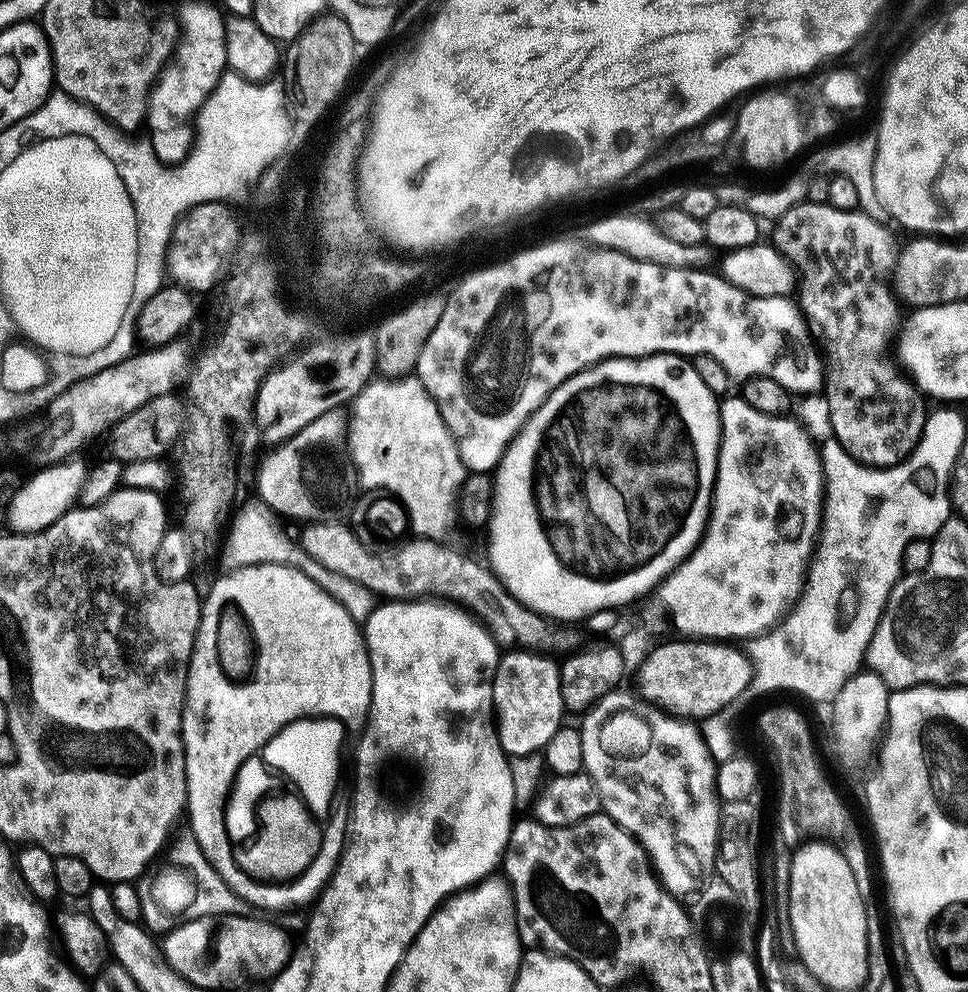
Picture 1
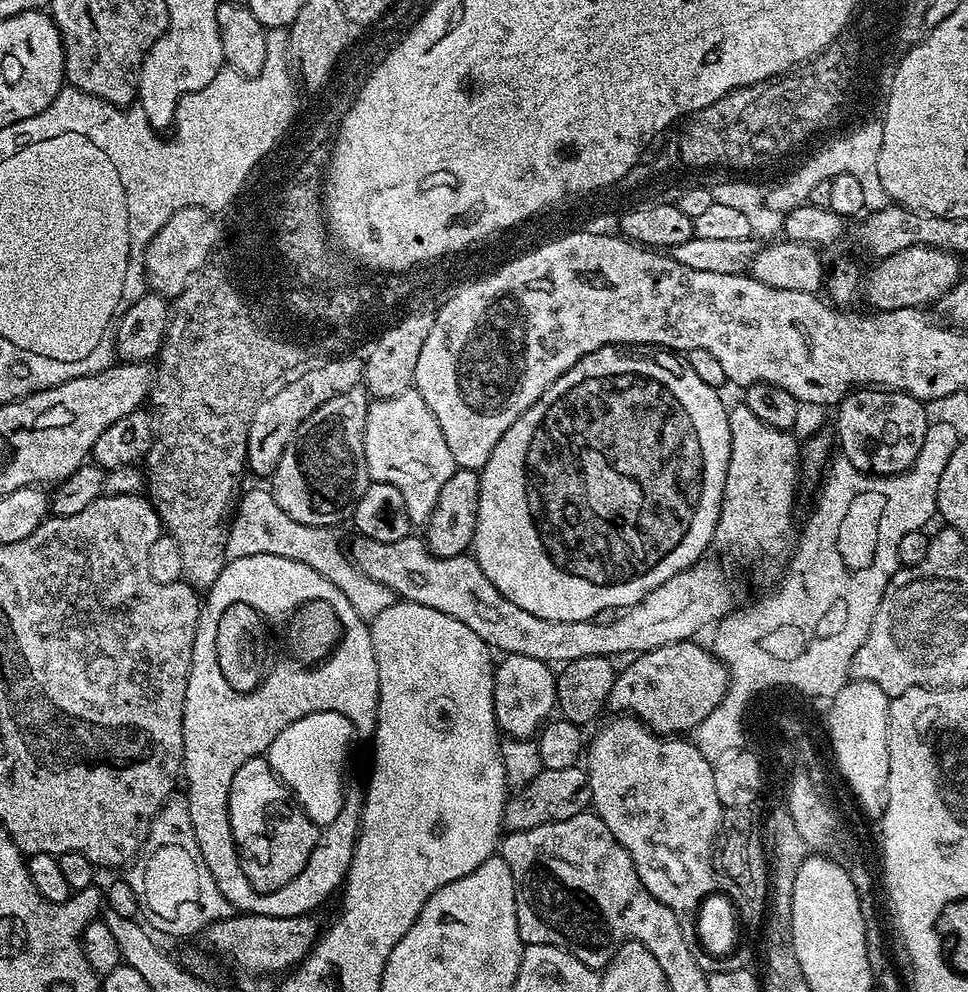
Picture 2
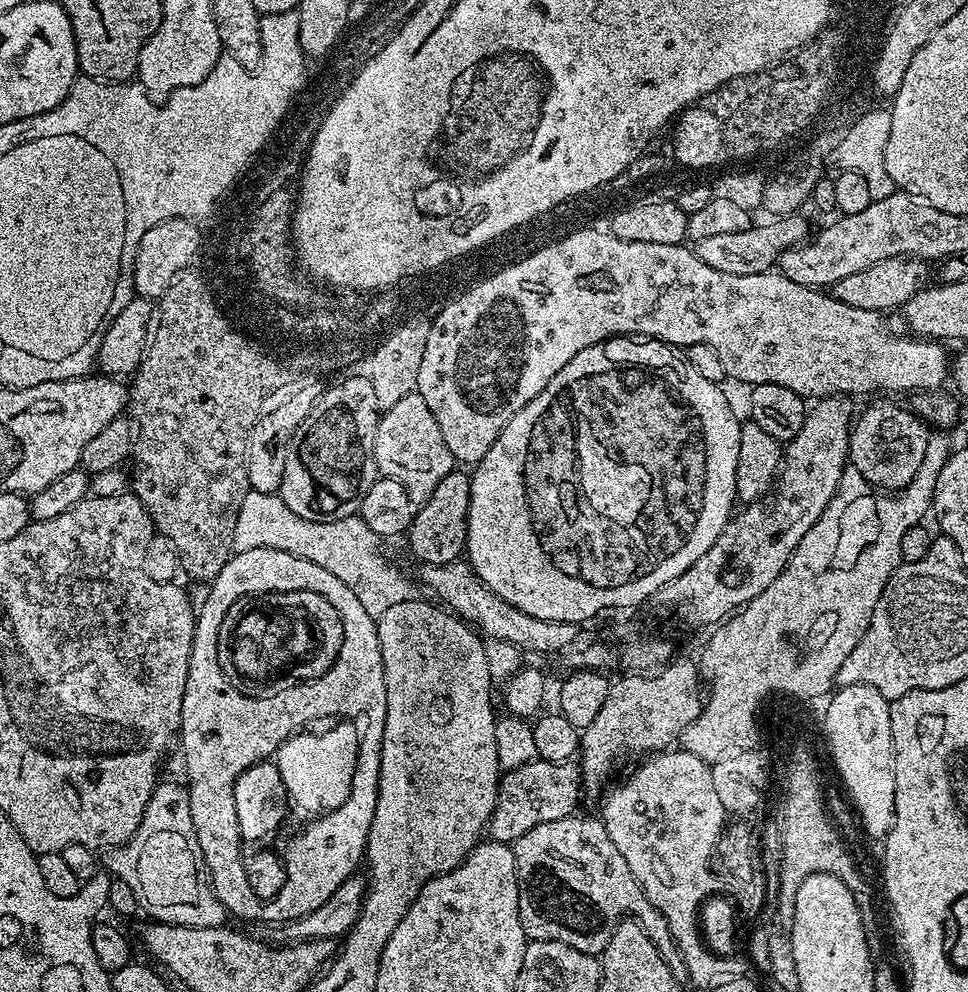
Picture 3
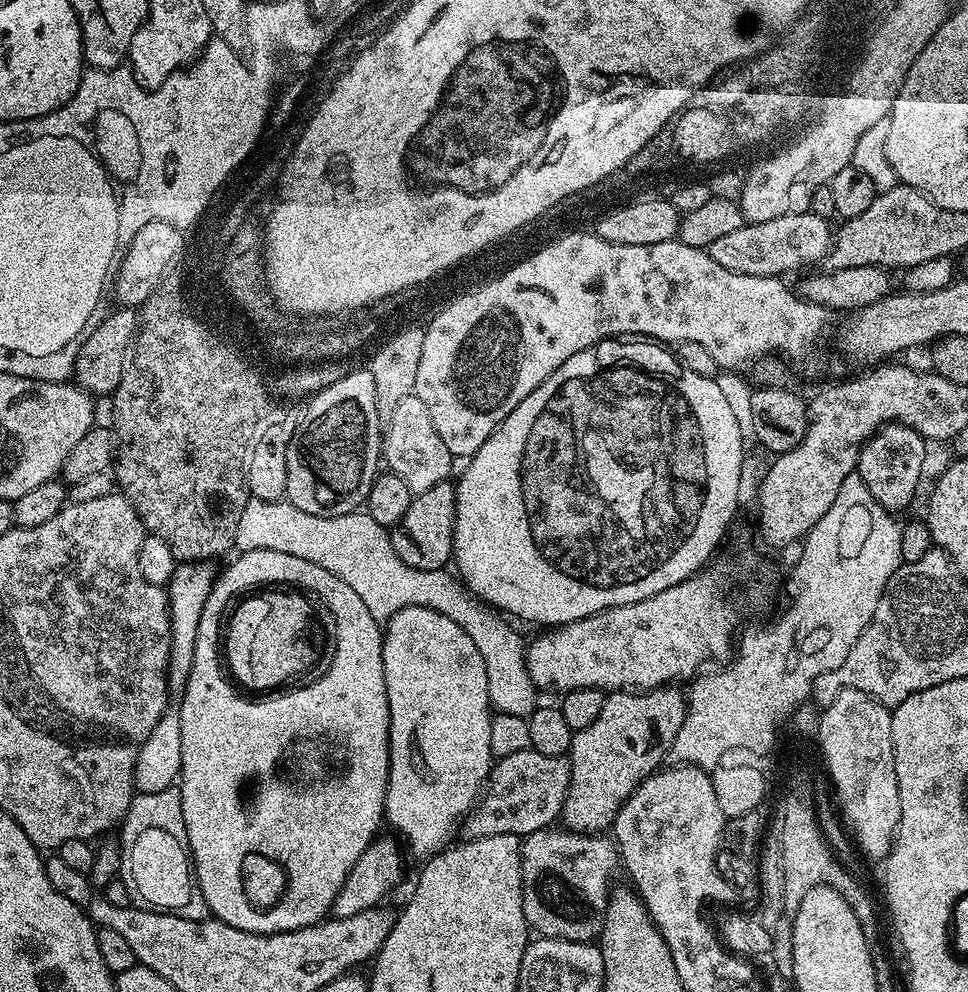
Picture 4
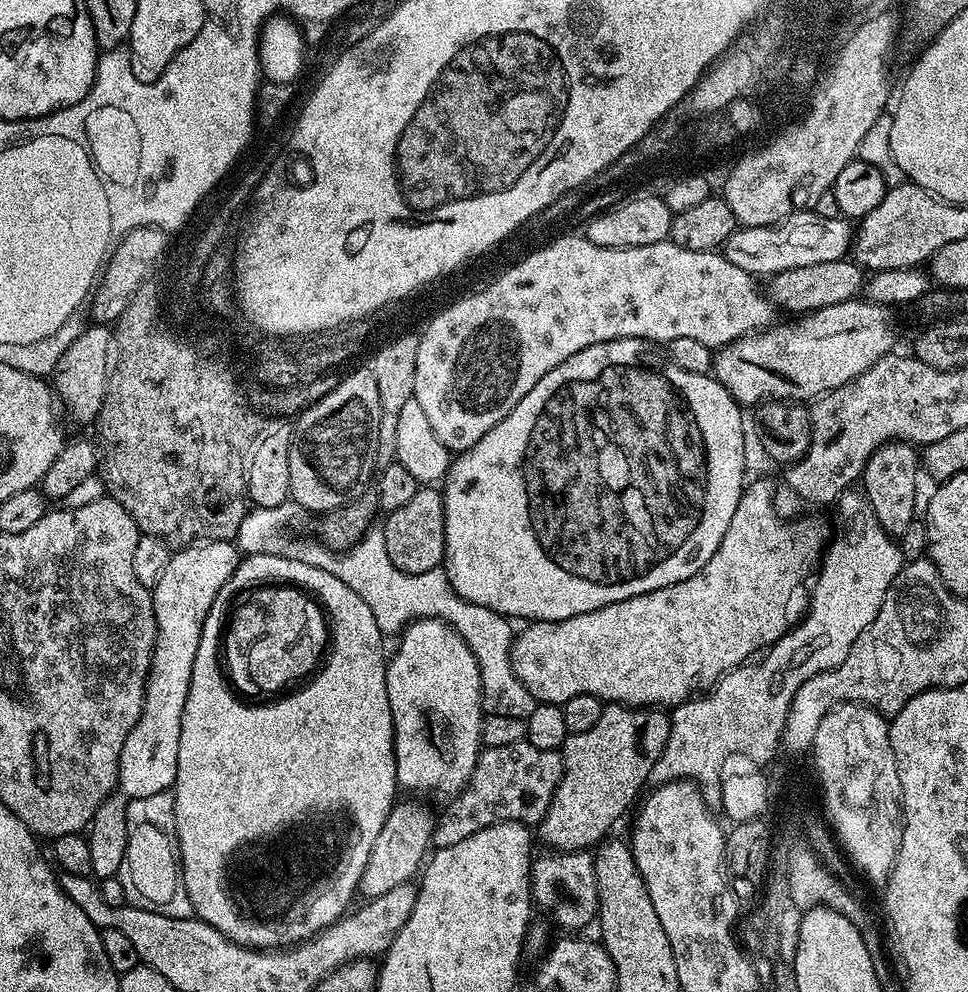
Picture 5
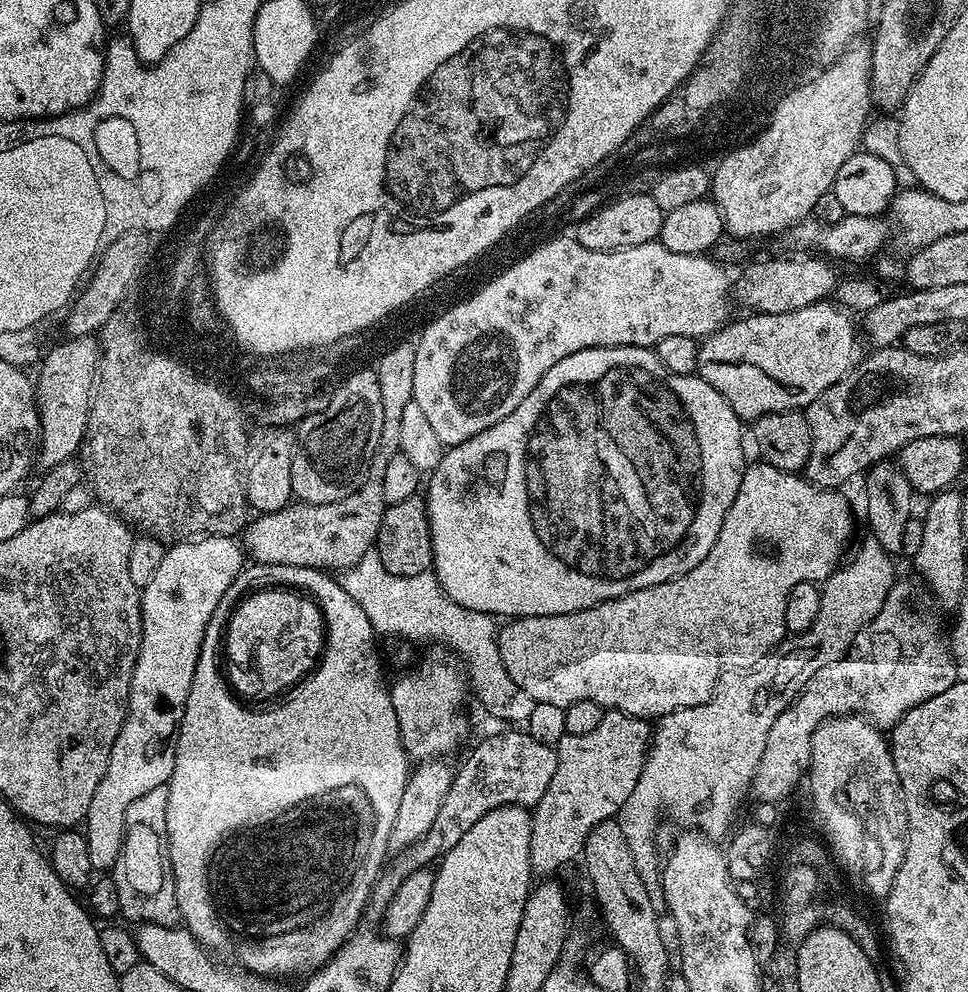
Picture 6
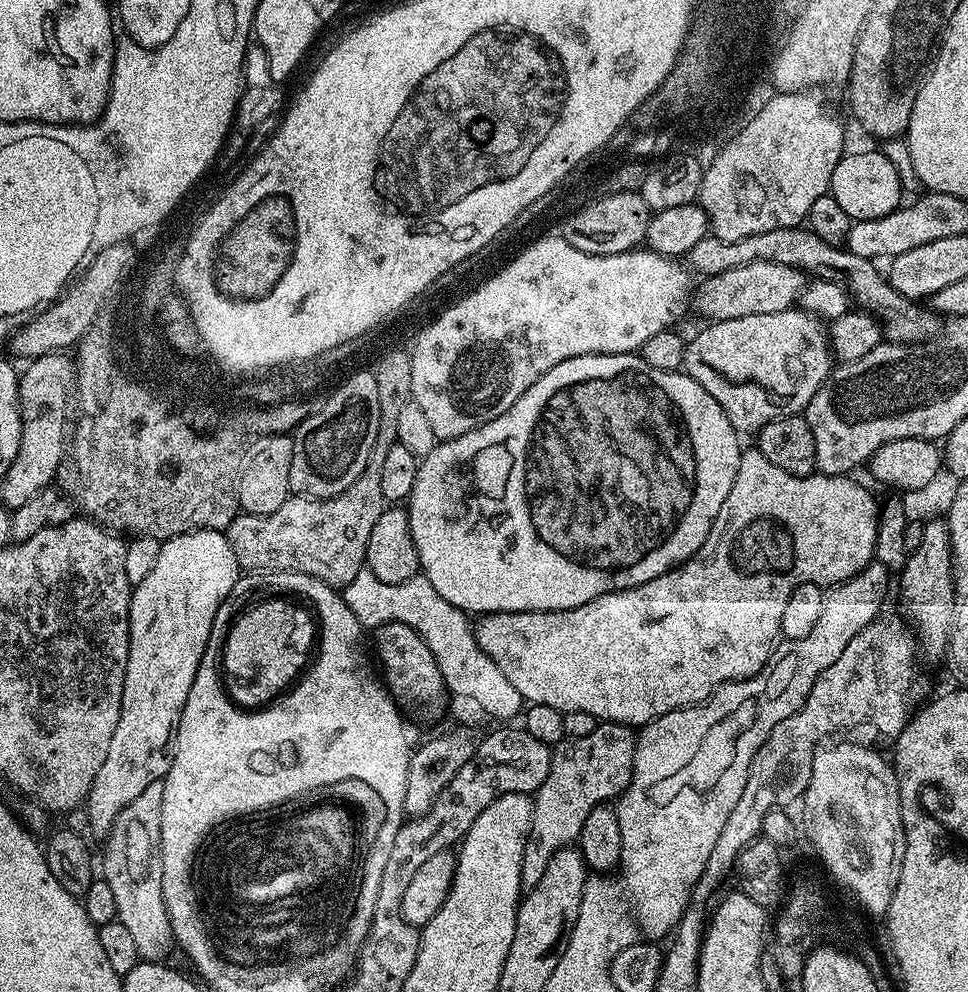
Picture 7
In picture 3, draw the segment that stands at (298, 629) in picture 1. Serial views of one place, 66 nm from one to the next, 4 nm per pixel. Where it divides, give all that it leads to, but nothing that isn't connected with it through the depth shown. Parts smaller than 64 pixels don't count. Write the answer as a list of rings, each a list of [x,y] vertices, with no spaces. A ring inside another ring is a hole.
[[[255,548],[255,549],[254,549],[254,550],[246,550],[246,551],[245,551],[245,552],[237,552],[237,553],[235,553],[235,554],[233,554],[233,555],[231,555],[231,556],[229,556],[229,557],[228,557],[228,561],[227,561],[227,562],[226,562],[226,566],[222,566],[222,570],[221,570],[221,571],[220,571],[220,572],[219,572],[219,574],[218,574],[218,575],[217,575],[217,576],[216,576],[216,578],[215,578],[215,580],[213,580],[213,581],[211,581],[211,584],[210,584],[210,588],[212,588],[212,593],[210,593],[210,594],[209,594],[209,596],[208,596],[208,601],[206,601],[206,602],[205,602],[205,604],[204,604],[204,609],[202,609],[202,610],[201,610],[201,609],[199,609],[199,612],[198,612],[198,615],[197,615],[197,617],[196,617],[196,633],[195,633],[195,634],[194,634],[194,638],[193,638],[193,639],[192,639],[192,657],[191,657],[191,658],[190,658],[190,662],[189,662],[189,663],[188,663],[188,670],[189,670],[189,673],[190,673],[190,675],[189,675],[189,678],[188,678],[188,692],[189,692],[189,693],[191,693],[191,695],[193,695],[193,694],[194,694],[194,695],[196,695],[196,696],[197,696],[197,698],[198,698],[198,699],[200,699],[200,700],[196,700],[196,701],[192,701],[192,698],[188,698],[188,699],[185,699],[185,702],[184,702],[184,705],[183,705],[183,706],[182,706],[182,714],[181,714],[181,715],[180,715],[180,730],[179,730],[179,733],[178,733],[178,744],[179,744],[179,740],[180,740],[180,748],[181,748],[181,750],[182,750],[182,751],[184,751],[184,768],[185,768],[185,770],[186,770],[186,771],[188,771],[188,780],[187,780],[187,779],[186,779],[186,787],[187,787],[187,789],[188,789],[188,797],[189,797],[189,798],[190,798],[190,818],[191,818],[191,819],[192,819],[192,821],[193,821],[193,822],[194,822],[194,830],[195,830],[195,831],[196,831],[196,834],[195,834],[195,837],[194,837],[194,839],[195,839],[195,841],[196,841],[196,846],[197,846],[197,848],[199,848],[199,849],[200,849],[200,854],[201,854],[201,857],[202,857],[202,860],[212,860],[212,856],[218,856],[218,854],[242,854],[242,841],[241,841],[241,839],[240,839],[240,828],[239,828],[239,827],[237,827],[237,825],[236,825],[236,811],[235,811],[235,810],[234,810],[234,808],[233,808],[233,786],[234,786],[234,782],[235,782],[235,781],[236,781],[236,779],[237,779],[237,778],[238,778],[238,774],[242,774],[242,770],[246,770],[246,769],[247,769],[247,768],[249,768],[249,767],[250,767],[250,766],[254,766],[254,765],[255,765],[255,764],[259,764],[259,763],[261,763],[261,762],[264,762],[264,761],[267,761],[267,760],[268,760],[268,759],[269,759],[269,757],[271,757],[271,756],[272,756],[272,755],[273,755],[273,753],[275,753],[275,751],[276,751],[276,749],[277,749],[277,748],[278,748],[278,747],[279,747],[279,745],[280,745],[280,744],[281,744],[281,743],[283,743],[283,741],[284,741],[284,740],[285,740],[285,739],[287,739],[287,738],[288,738],[288,737],[289,737],[289,736],[291,736],[291,735],[292,735],[292,734],[293,734],[293,733],[299,733],[299,732],[300,732],[300,731],[301,731],[301,729],[303,729],[303,728],[304,728],[304,727],[305,727],[305,726],[308,726],[308,725],[311,725],[311,724],[308,724],[308,723],[310,723],[310,722],[311,722],[311,720],[320,720],[320,719],[322,719],[322,718],[323,718],[323,716],[334,716],[334,717],[332,717],[332,718],[356,718],[356,717],[354,717],[354,716],[364,716],[364,726],[363,726],[363,724],[362,724],[362,731],[361,731],[361,732],[360,732],[360,733],[359,733],[359,738],[360,738],[360,751],[359,751],[359,756],[358,756],[358,758],[357,758],[357,764],[356,764],[356,773],[355,773],[355,774],[353,774],[353,784],[352,784],[352,792],[351,792],[351,793],[350,793],[350,794],[349,794],[349,797],[348,797],[348,798],[346,798],[346,800],[345,800],[345,802],[344,802],[344,803],[342,803],[342,805],[340,805],[340,806],[338,806],[338,808],[337,808],[337,809],[334,809],[334,810],[332,810],[332,811],[330,811],[330,812],[328,812],[328,813],[327,813],[327,814],[324,814],[324,815],[321,815],[321,816],[320,816],[320,817],[319,817],[319,818],[316,818],[316,828],[307,828],[307,827],[305,827],[305,828],[304,828],[304,829],[303,829],[303,831],[301,831],[301,832],[300,832],[300,833],[299,833],[299,835],[300,835],[300,836],[301,836],[301,838],[303,838],[303,839],[304,839],[304,842],[306,842],[306,844],[308,844],[308,842],[310,842],[310,856],[314,856],[314,844],[316,844],[316,842],[318,842],[318,864],[316,864],[316,874],[312,874],[312,876],[310,876],[310,880],[308,880],[308,882],[306,882],[306,880],[292,880],[292,879],[290,879],[290,878],[289,878],[289,877],[288,877],[288,876],[287,876],[287,875],[285,875],[285,877],[284,877],[284,888],[283,888],[283,889],[282,889],[282,890],[278,890],[278,894],[277,894],[277,895],[276,895],[276,897],[274,897],[274,899],[272,899],[272,900],[260,900],[260,899],[259,899],[259,898],[257,898],[257,896],[256,896],[256,895],[255,895],[255,894],[254,894],[254,890],[250,890],[250,882],[249,882],[249,881],[247,881],[247,882],[245,882],[245,884],[244,884],[244,896],[255,896],[255,897],[254,897],[254,904],[256,904],[256,906],[263,906],[263,908],[264,908],[264,921],[263,921],[263,923],[264,923],[264,924],[265,924],[265,925],[268,925],[268,926],[279,926],[279,925],[281,925],[281,924],[283,924],[283,923],[285,923],[285,922],[287,922],[287,921],[290,921],[290,920],[297,920],[297,919],[298,919],[298,918],[302,918],[302,917],[303,917],[303,916],[305,916],[305,915],[306,915],[306,914],[310,914],[310,910],[318,910],[318,906],[322,906],[322,902],[326,902],[326,898],[330,898],[330,894],[334,894],[334,890],[338,890],[338,886],[342,886],[342,882],[346,882],[346,881],[347,881],[347,880],[348,880],[348,879],[349,879],[349,878],[350,878],[350,877],[351,877],[351,876],[352,876],[352,875],[353,875],[353,873],[355,873],[355,872],[356,872],[356,871],[357,871],[357,868],[356,868],[356,863],[358,863],[358,862],[359,862],[359,860],[360,860],[360,863],[361,863],[361,860],[362,860],[362,859],[363,859],[363,858],[364,858],[364,857],[365,857],[365,854],[366,854],[366,847],[367,847],[367,844],[368,844],[368,831],[369,831],[369,830],[370,830],[370,822],[371,822],[371,821],[372,821],[372,819],[373,819],[373,818],[374,818],[374,806],[375,806],[375,805],[376,805],[376,799],[377,799],[377,798],[378,798],[378,774],[379,774],[379,773],[380,773],[380,751],[381,751],[381,750],[382,750],[382,730],[383,730],[383,729],[384,729],[384,722],[385,722],[385,716],[386,716],[386,682],[385,682],[385,681],[384,681],[384,667],[383,667],[383,666],[382,666],[382,650],[381,650],[381,649],[380,649],[380,643],[379,643],[379,642],[378,642],[378,634],[377,634],[377,633],[376,633],[376,620],[375,620],[375,619],[374,619],[374,618],[373,618],[373,617],[372,617],[372,616],[371,616],[371,615],[370,615],[370,614],[366,614],[366,610],[362,610],[362,602],[358,602],[358,596],[357,596],[357,595],[356,595],[356,594],[354,594],[354,590],[350,590],[350,586],[346,586],[346,582],[342,582],[342,578],[334,578],[334,574],[330,574],[330,570],[326,570],[326,569],[325,569],[325,568],[323,568],[323,567],[322,567],[322,566],[318,566],[318,565],[317,565],[317,564],[315,564],[315,563],[314,563],[314,562],[310,562],[310,561],[309,561],[309,560],[307,560],[307,559],[306,559],[306,558],[298,558],[298,557],[297,557],[297,556],[295,556],[295,555],[294,555],[294,554],[286,554],[286,553],[285,553],[285,552],[283,552],[283,551],[282,551],[282,550],[274,550],[274,549],[273,549],[273,548]],[[276,584],[280,584],[280,588],[292,588],[292,584],[304,584],[304,588],[316,588],[316,592],[324,592],[324,596],[328,596],[328,600],[332,600],[332,604],[336,604],[336,608],[340,608],[340,616],[344,616],[344,628],[348,628],[348,640],[344,640],[344,656],[340,656],[340,664],[336,664],[336,668],[332,668],[332,672],[330,672],[330,673],[328,673],[328,674],[327,674],[327,675],[326,675],[326,676],[324,676],[324,678],[323,678],[323,679],[319,679],[319,681],[318,681],[318,682],[315,682],[315,683],[313,683],[313,684],[312,684],[312,685],[311,685],[311,686],[307,686],[307,687],[297,687],[297,688],[291,688],[291,687],[288,687],[288,696],[276,696],[276,700],[239,700],[239,698],[236,698],[236,699],[232,699],[232,698],[224,698],[224,699],[228,699],[228,700],[211,700],[211,696],[216,696],[216,695],[221,695],[221,693],[223,693],[223,692],[224,692],[224,688],[223,688],[223,687],[222,687],[222,678],[221,678],[221,676],[220,676],[220,675],[219,675],[219,674],[218,674],[218,669],[217,669],[217,668],[216,668],[216,656],[212,656],[212,652],[211,652],[211,650],[210,650],[210,649],[212,649],[212,624],[216,624],[216,620],[220,620],[220,612],[224,612],[224,608],[228,608],[228,600],[232,600],[232,596],[240,596],[240,592],[256,592],[256,588],[276,588]]]

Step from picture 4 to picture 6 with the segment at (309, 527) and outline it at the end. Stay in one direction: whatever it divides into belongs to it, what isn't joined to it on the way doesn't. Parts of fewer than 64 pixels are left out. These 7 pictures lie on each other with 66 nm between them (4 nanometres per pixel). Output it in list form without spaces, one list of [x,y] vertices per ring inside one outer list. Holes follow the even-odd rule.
[[[373,550],[365,554],[353,568],[339,573],[338,579],[342,590],[346,590],[346,594],[358,602],[358,606],[362,606],[366,618],[370,618],[370,626],[381,637],[401,636],[404,642],[437,640],[445,644],[462,665],[471,695],[482,702],[486,711],[504,719],[510,726],[520,726],[528,721],[536,701],[526,694],[526,690],[522,690],[522,686],[518,686],[518,682],[514,682],[514,678],[510,678],[510,674],[506,674],[496,641],[497,621],[487,612],[458,606],[458,602],[454,602],[442,590],[435,571],[413,576],[390,574],[390,570],[382,566],[382,558],[378,558]]]

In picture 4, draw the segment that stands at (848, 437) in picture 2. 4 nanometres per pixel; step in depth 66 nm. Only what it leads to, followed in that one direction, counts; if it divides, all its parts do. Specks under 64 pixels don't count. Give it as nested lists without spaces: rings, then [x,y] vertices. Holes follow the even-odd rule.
[[[885,424],[872,435],[860,450],[856,472],[866,482],[866,490],[874,494],[887,512],[901,514],[912,504],[920,488],[920,475],[924,472],[924,459],[928,456],[929,445],[924,437],[905,424]]]

